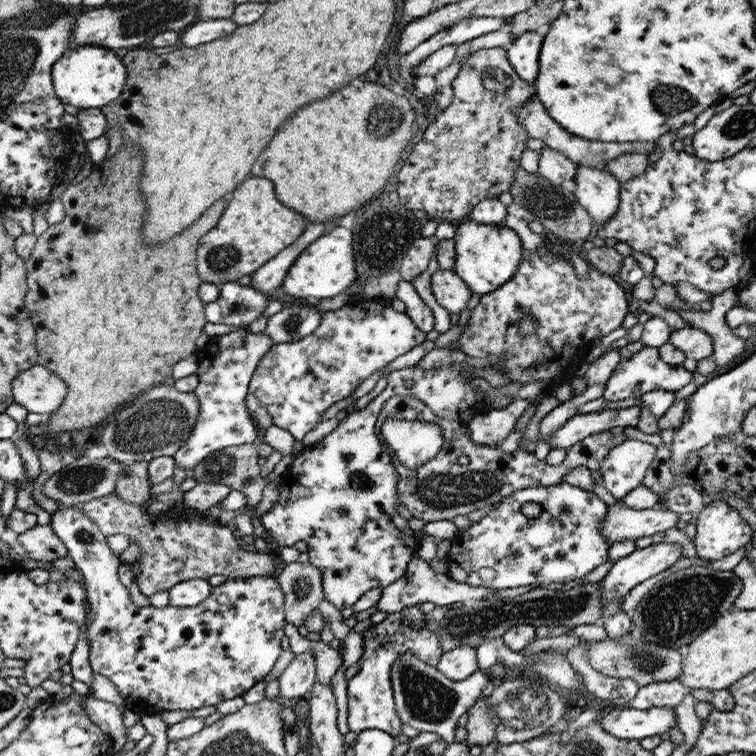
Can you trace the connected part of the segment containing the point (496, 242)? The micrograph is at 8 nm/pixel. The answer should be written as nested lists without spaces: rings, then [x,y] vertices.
[[[472,220],[460,224],[453,237],[456,249],[456,262],[453,269],[474,294],[488,294],[506,284],[518,268],[526,251],[518,234],[510,226],[477,224]]]

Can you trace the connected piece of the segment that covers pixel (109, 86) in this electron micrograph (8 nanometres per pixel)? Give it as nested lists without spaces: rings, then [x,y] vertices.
[[[70,46],[52,70],[55,92],[65,105],[78,109],[101,108],[118,100],[126,89],[126,64],[110,49]]]

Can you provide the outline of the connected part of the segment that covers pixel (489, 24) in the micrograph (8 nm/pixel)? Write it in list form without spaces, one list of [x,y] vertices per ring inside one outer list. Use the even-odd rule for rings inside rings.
[[[468,18],[462,23],[453,25],[451,28],[437,32],[434,36],[430,36],[428,40],[416,46],[413,51],[410,51],[404,58],[404,66],[399,70],[401,76],[410,86],[414,87],[417,79],[416,73],[412,68],[416,68],[418,64],[422,64],[422,60],[430,54],[434,54],[440,47],[446,46],[450,43],[464,43],[468,40],[474,40],[482,34],[494,32],[494,30],[505,29],[511,24],[512,19],[502,18]],[[414,74],[414,75],[412,75]]]

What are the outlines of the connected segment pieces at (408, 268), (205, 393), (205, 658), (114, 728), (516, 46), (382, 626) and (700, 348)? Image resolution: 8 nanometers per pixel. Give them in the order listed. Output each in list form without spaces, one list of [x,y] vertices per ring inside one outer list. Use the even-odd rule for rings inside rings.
[[[421,236],[416,239],[398,266],[402,278],[414,281],[417,276],[420,276],[428,268],[434,249],[435,245],[430,237]]]
[[[247,328],[210,337],[210,341],[200,352],[200,366],[196,371],[199,383],[193,392],[198,396],[200,413],[190,437],[173,457],[178,467],[190,471],[216,450],[260,442],[262,430],[246,407],[246,396],[260,359],[273,344],[268,334],[254,334]]]
[[[59,504],[58,511],[51,515],[50,526],[54,529],[54,532],[64,541],[64,544],[68,550],[68,557],[72,558],[74,565],[77,569],[82,571],[84,579],[86,579],[86,590],[88,590],[88,604],[90,619],[87,622],[86,637],[90,640],[89,650],[89,662],[94,673],[100,673],[112,680],[112,683],[118,687],[120,696],[124,698],[126,707],[135,713],[140,715],[156,715],[162,714],[163,711],[193,711],[204,707],[214,706],[224,702],[224,700],[230,700],[230,698],[236,698],[236,696],[243,696],[245,692],[248,692],[252,686],[258,684],[260,680],[264,681],[264,677],[276,664],[278,656],[282,654],[282,646],[280,640],[285,634],[285,612],[284,612],[284,593],[278,585],[276,578],[272,576],[256,576],[249,578],[228,579],[224,584],[212,586],[212,594],[200,602],[198,606],[188,607],[175,607],[166,606],[166,608],[154,608],[154,606],[139,607],[134,604],[128,588],[120,583],[118,578],[118,567],[122,564],[119,561],[119,557],[114,555],[110,550],[106,542],[106,535],[96,526],[96,522],[92,522],[92,518],[88,518],[81,514],[81,511],[74,508],[65,508]]]
[[[91,693],[82,696],[82,704],[89,718],[104,729],[108,738],[112,738],[112,744],[116,744],[116,752],[119,753],[129,739],[123,722],[123,712],[118,710],[116,704],[94,698]]]
[[[524,32],[506,47],[510,65],[525,82],[534,82],[540,72],[539,56],[543,32]]]
[[[406,606],[400,612],[388,613],[386,618],[368,628],[363,633],[364,652],[358,660],[360,668],[348,680],[348,726],[352,732],[362,732],[366,729],[382,730],[396,738],[401,738],[402,721],[395,710],[395,700],[392,694],[393,678],[390,676],[392,663],[408,650],[414,652],[422,662],[436,666],[442,656],[438,634],[427,628],[428,620],[420,610],[420,606]]]
[[[695,326],[674,329],[668,341],[684,351],[686,358],[690,360],[700,361],[714,354],[712,337]]]

